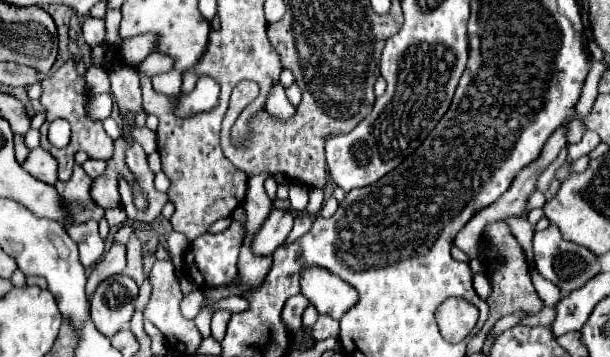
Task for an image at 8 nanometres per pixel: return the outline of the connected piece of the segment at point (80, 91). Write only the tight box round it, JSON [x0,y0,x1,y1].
[41,56,113,182]

